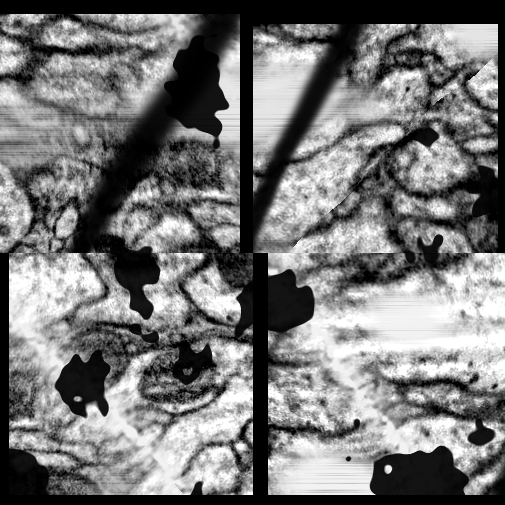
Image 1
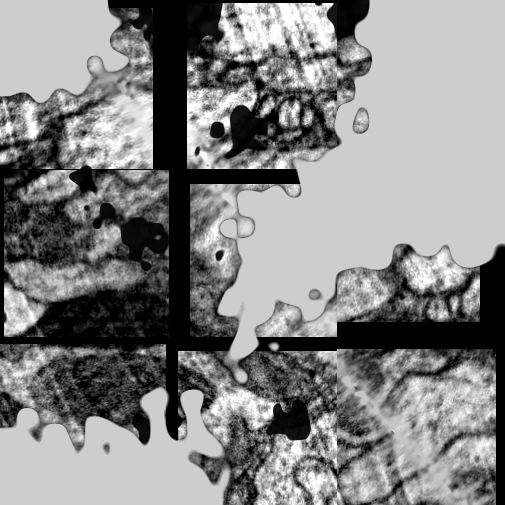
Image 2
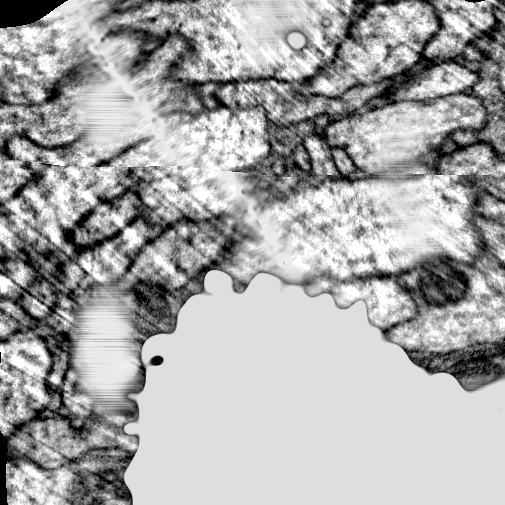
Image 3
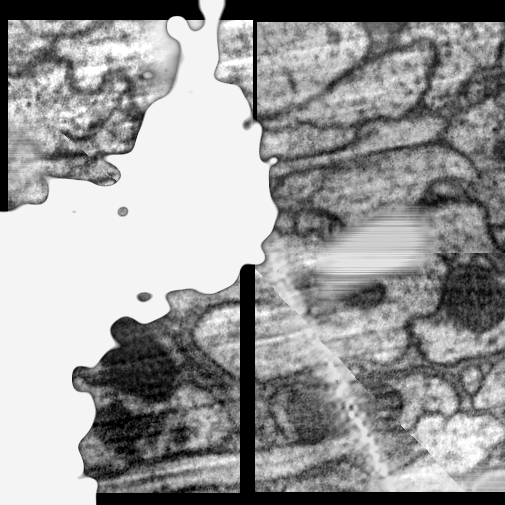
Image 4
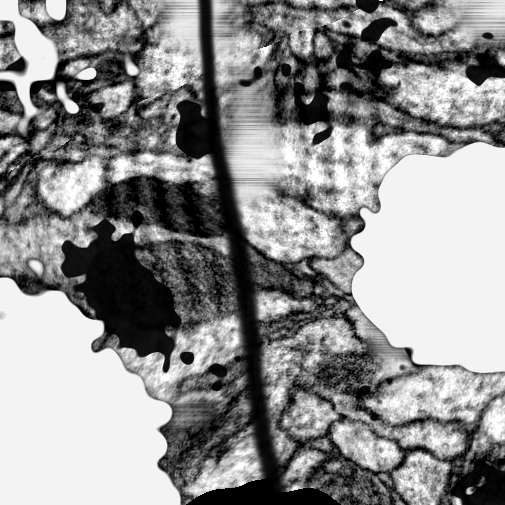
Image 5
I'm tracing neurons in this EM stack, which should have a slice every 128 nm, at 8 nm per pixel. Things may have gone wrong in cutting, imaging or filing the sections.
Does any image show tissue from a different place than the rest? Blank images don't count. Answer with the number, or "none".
none

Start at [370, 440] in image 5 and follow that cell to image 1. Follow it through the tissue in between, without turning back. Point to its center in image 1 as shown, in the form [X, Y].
[215, 470]

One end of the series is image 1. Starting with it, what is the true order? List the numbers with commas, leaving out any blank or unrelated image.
1, 4, 3, 2, 5

